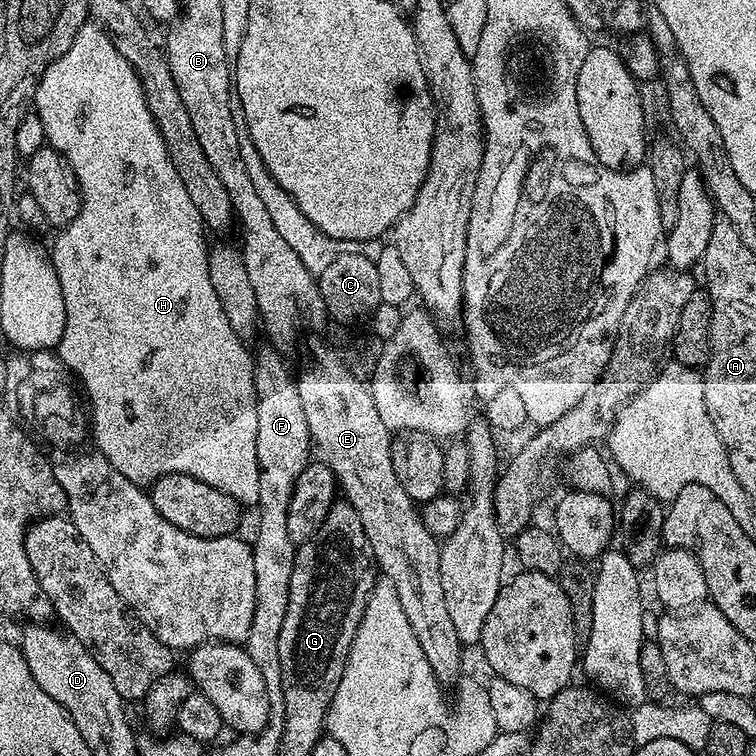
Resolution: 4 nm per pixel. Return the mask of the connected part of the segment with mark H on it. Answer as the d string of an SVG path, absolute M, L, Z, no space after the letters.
M86 22L78 30L76 37L90 40L92 46L92 62L94 62L94 104L96 104L96 120L80 120L80 128L72 128L72 136L64 136L64 128L48 126L45 130L47 147L58 150L72 165L76 179L80 181L80 209L78 218L65 228L59 229L57 238L50 244L50 255L54 262L54 270L58 274L58 282L62 284L62 298L66 304L66 328L62 330L62 338L58 349L58 360L65 364L78 379L84 383L86 404L90 409L90 432L96 436L95 447L108 459L110 466L118 470L126 478L141 486L151 485L153 480L175 472L189 472L194 478L209 484L211 488L230 494L241 506L256 504L260 491L260 467L256 443L258 442L258 406L254 394L254 356L247 352L245 341L230 330L230 322L222 310L222 302L218 302L218 294L214 294L214 286L210 286L210 270L208 269L208 249L204 244L206 229L198 210L194 210L194 202L190 202L190 194L186 194L186 186L182 186L182 178L174 170L170 162L170 154L166 154L166 146L162 142L162 134L158 134L158 126L146 106L146 98L142 94L142 86L138 74L118 54L114 42L95 22Z

